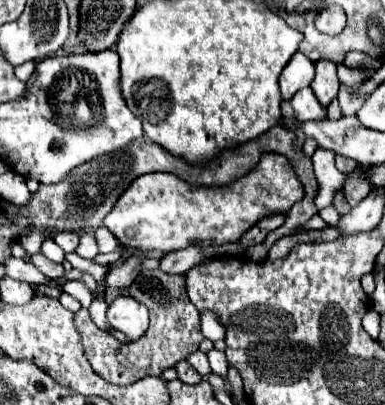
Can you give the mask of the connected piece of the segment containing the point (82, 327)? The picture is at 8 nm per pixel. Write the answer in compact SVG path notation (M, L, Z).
M158 270L158 278L136 278L128 292L134 300L142 302L149 310L150 325L146 334L130 344L120 344L110 333L101 330L92 321L87 308L81 308L78 312L74 313L74 325L80 334L82 334L82 344L84 344L84 352L92 364L92 368L110 384L132 384L144 376L160 376L162 370L176 366L180 360L184 360L188 354L196 352L200 342L204 340L204 334L200 330L200 312L198 308L190 302L188 294L186 294L186 276L170 276L162 270Z

